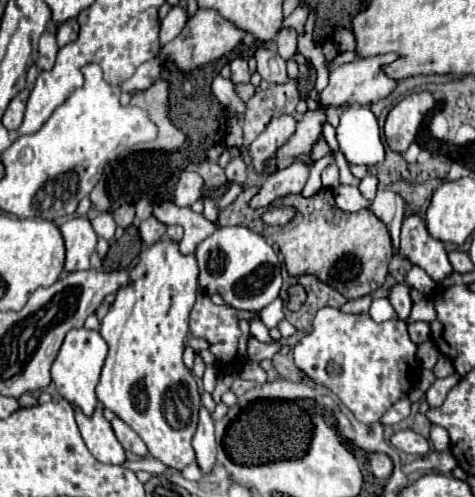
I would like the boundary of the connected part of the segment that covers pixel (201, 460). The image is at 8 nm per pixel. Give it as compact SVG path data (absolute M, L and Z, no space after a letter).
M201 406L199 410L199 424L193 436L193 450L197 454L197 464L203 472L211 472L215 464L215 432L213 432L213 418Z

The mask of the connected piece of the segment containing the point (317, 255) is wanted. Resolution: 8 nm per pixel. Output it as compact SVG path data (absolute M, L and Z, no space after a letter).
M247 186L225 210L219 212L219 226L247 226L249 230L269 234L279 244L279 252L289 274L315 274L325 284L339 290L345 298L361 298L383 286L387 266L393 258L393 246L387 226L369 210L343 212L333 200L333 192L321 188L317 194L305 198L303 194L287 194L281 204L291 204L299 214L287 226L267 226L259 220L263 210L249 208L249 200L259 192L259 186Z

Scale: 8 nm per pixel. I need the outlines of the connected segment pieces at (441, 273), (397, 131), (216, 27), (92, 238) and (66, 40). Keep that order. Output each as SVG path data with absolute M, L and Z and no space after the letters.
M417 212L409 214L403 220L399 254L411 264L423 268L435 282L443 280L453 270L451 262L447 260L443 242L429 236L425 222L419 218Z
M419 92L403 98L387 116L385 140L395 152L405 152L415 140L417 130L429 110L437 106L429 92Z
M199 8L197 14L185 24L183 32L173 42L169 42L169 44L165 44L161 48L159 58L161 60L173 60L181 70L189 72L189 70L197 68L197 66L203 66L203 64L207 64L211 60L217 60L223 54L231 52L243 40L243 36L245 36L245 30L241 30L233 22L225 20L219 12Z
M71 218L65 224L61 224L61 234L65 238L67 248L67 260L65 270L89 270L89 258L95 252L97 234L91 226L89 218Z
M69 20L57 28L57 44L63 48L63 46L75 42L77 34L79 34L79 24L75 20Z

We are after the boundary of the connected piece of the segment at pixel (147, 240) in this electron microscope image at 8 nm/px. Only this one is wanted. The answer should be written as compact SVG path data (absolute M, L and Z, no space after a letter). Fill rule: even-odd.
M149 216L147 220L143 220L139 224L139 232L141 232L141 238L143 238L143 246L147 248L147 246L151 246L151 242L157 242L159 238L165 236L167 226L161 224L161 222L157 222L155 216ZM157 230L159 230L159 236L157 236Z

